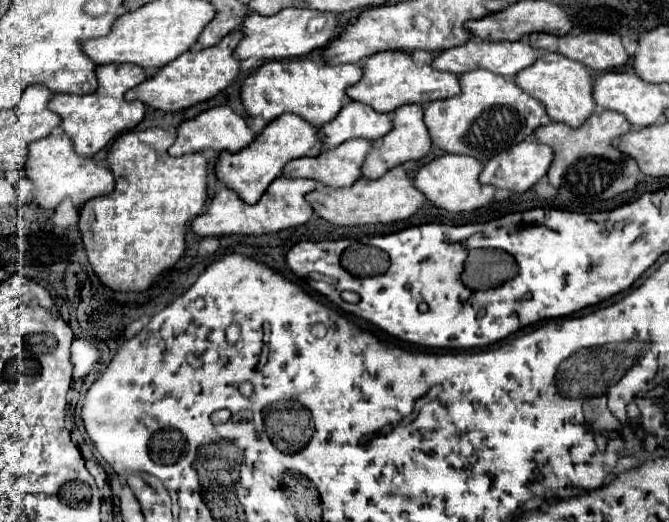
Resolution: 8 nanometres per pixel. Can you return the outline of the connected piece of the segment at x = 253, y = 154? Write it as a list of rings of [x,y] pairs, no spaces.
[[[282,114],[276,120],[272,120],[262,134],[256,136],[254,144],[250,148],[242,148],[238,152],[222,152],[216,164],[216,176],[226,182],[226,186],[236,188],[236,192],[246,200],[248,204],[254,204],[262,198],[262,192],[282,174],[284,166],[302,156],[318,156],[324,150],[322,140],[318,138],[318,128],[310,122],[306,122],[300,116],[294,114]]]

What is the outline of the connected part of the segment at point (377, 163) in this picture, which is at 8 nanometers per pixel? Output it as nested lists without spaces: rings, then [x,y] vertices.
[[[408,104],[408,106],[396,108],[392,112],[392,120],[394,120],[392,132],[388,132],[382,140],[378,140],[378,148],[374,148],[370,156],[366,156],[366,164],[362,170],[364,170],[364,176],[370,180],[378,180],[390,168],[396,168],[408,160],[422,160],[432,150],[430,132],[424,124],[424,108],[420,104]]]

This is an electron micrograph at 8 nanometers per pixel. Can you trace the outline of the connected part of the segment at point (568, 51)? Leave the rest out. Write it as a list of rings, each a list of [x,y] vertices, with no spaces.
[[[584,32],[578,36],[530,34],[528,42],[534,48],[558,52],[566,58],[582,62],[596,72],[618,70],[630,62],[630,56],[622,46],[620,34],[614,34],[614,32]]]

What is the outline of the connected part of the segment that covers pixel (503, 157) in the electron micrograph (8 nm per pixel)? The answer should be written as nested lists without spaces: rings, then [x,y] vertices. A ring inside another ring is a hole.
[[[522,142],[498,156],[490,158],[482,170],[482,184],[526,192],[542,176],[554,160],[554,150],[540,142]]]

